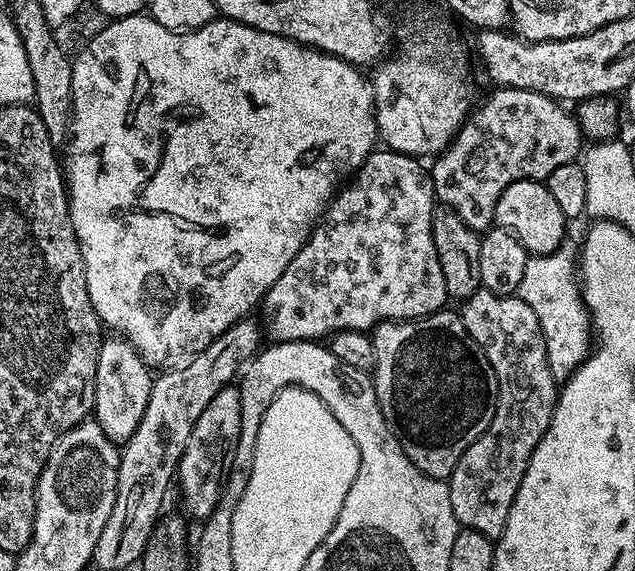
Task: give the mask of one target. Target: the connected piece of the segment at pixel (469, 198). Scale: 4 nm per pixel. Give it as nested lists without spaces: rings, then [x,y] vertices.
[[[496,87],[495,93],[476,107],[459,128],[451,140],[451,145],[439,153],[430,165],[431,185],[435,188],[436,201],[446,211],[457,214],[465,226],[474,232],[484,233],[495,224],[495,207],[497,198],[509,186],[518,180],[538,180],[547,177],[557,170],[557,166],[576,163],[580,159],[585,137],[579,128],[579,121],[574,115],[566,112],[564,105],[551,96],[546,96],[524,88]]]

